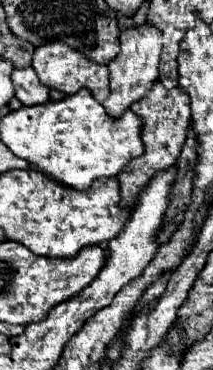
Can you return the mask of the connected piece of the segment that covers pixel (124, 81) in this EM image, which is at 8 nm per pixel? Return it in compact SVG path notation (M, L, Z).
M146 24L120 34L120 54L110 62L110 96L104 100L104 108L110 118L120 118L126 108L142 100L158 80L158 62L162 52L162 34L158 28Z

